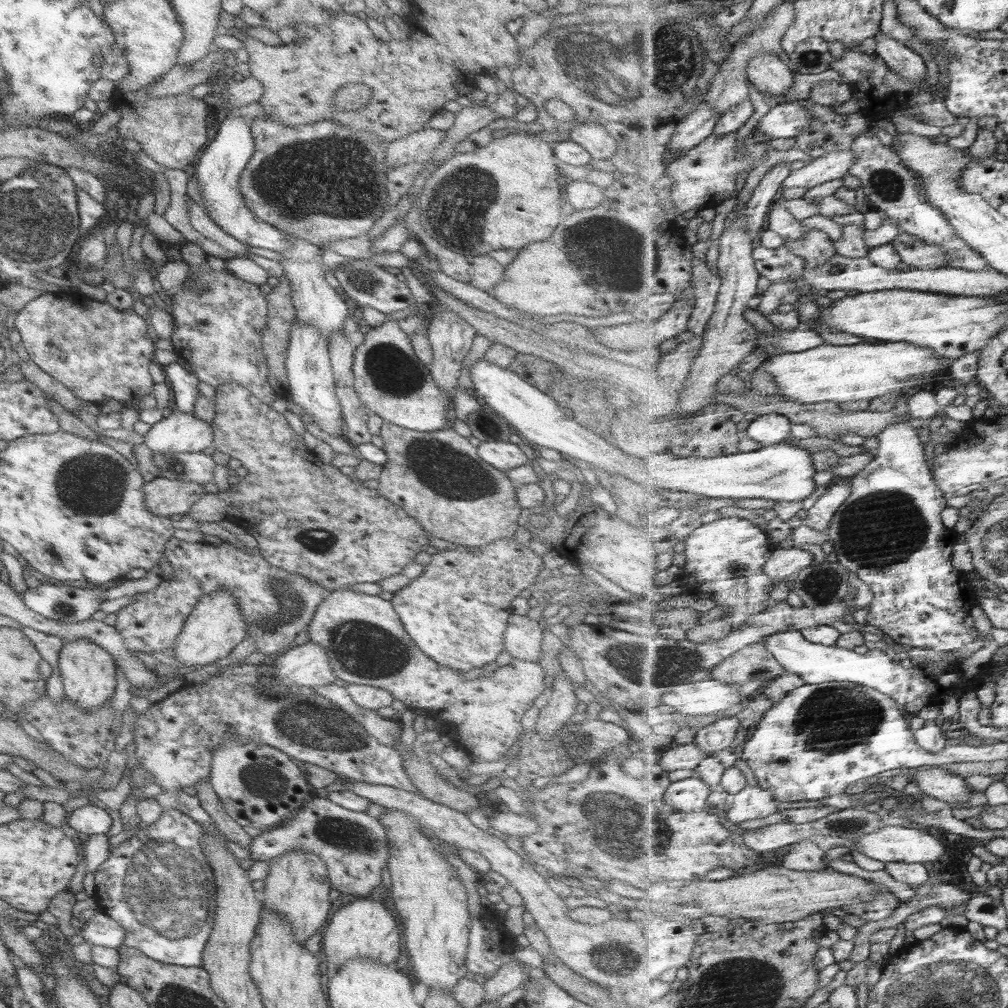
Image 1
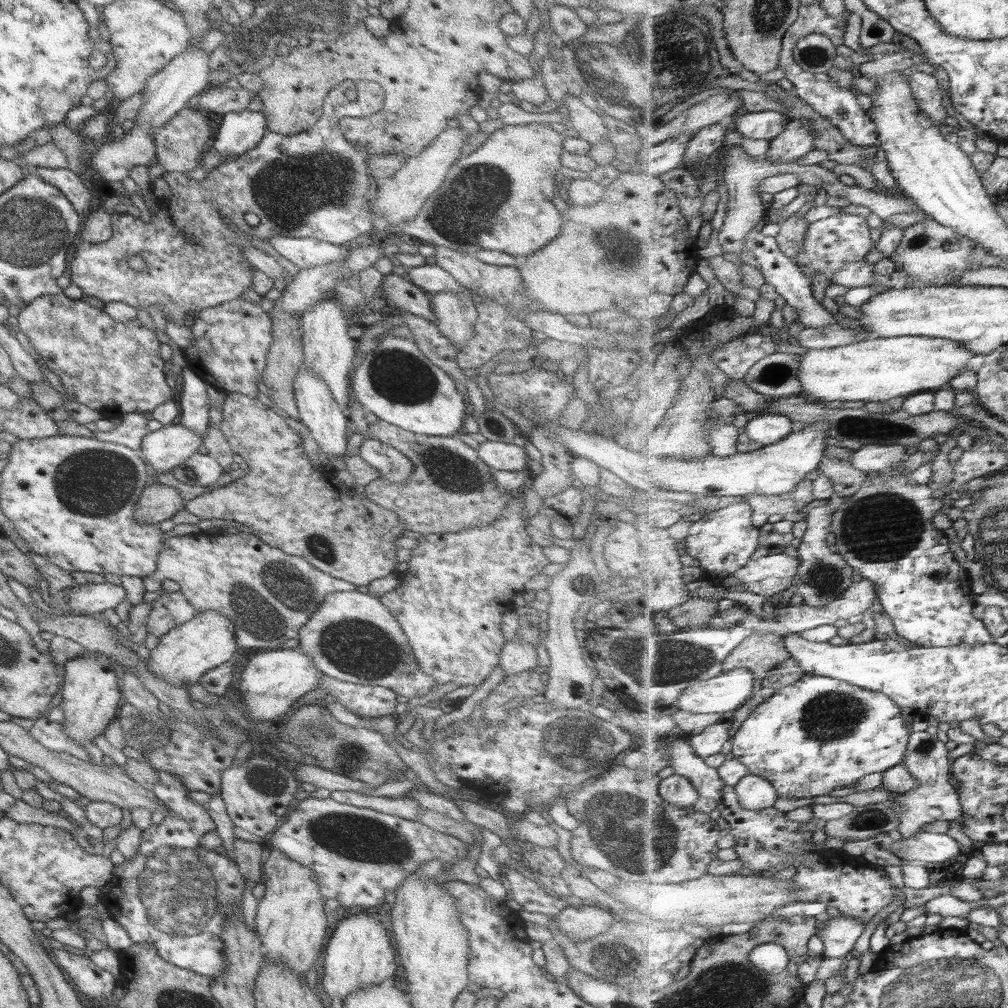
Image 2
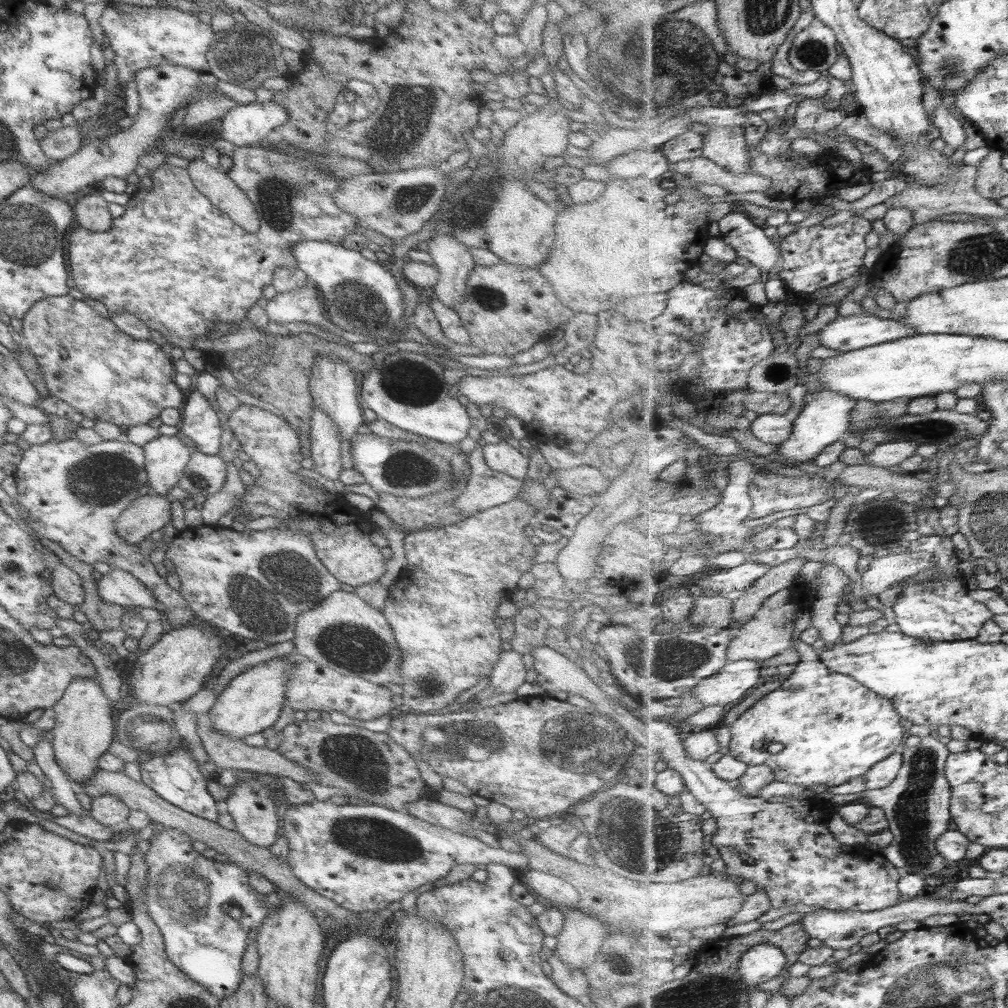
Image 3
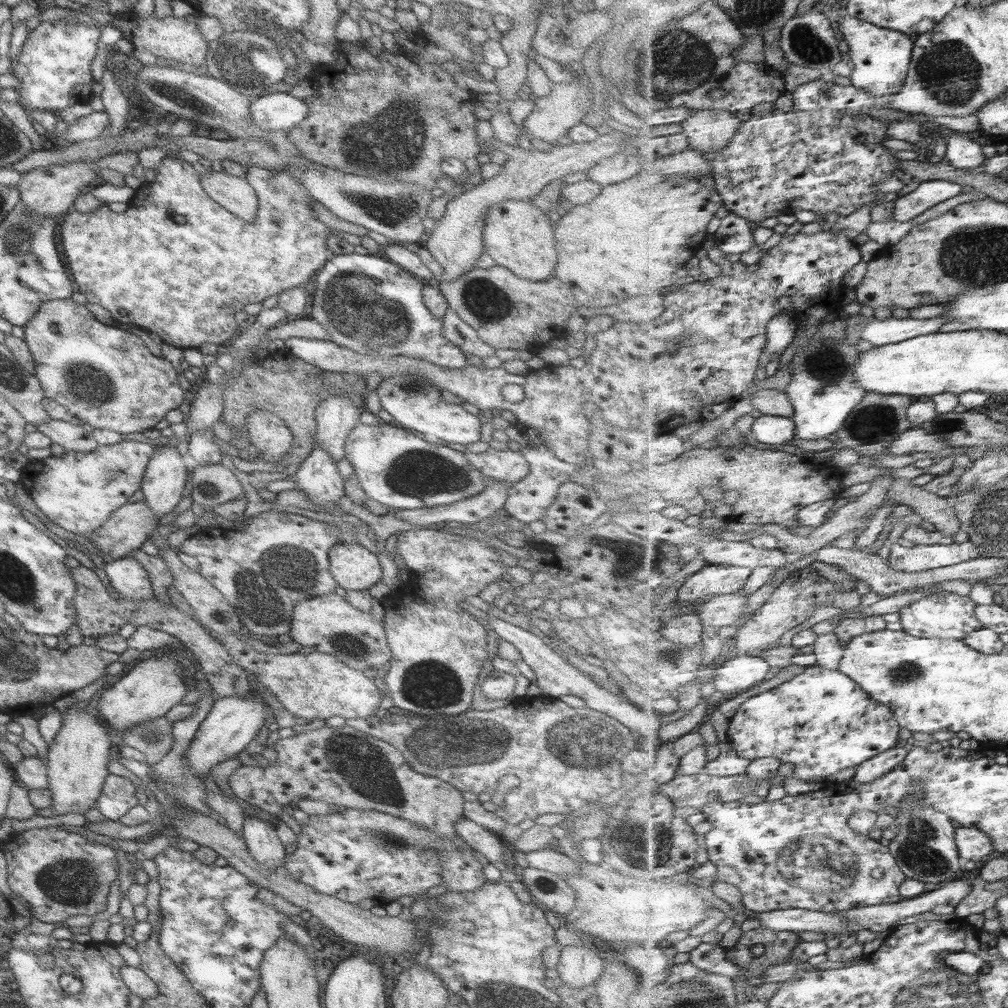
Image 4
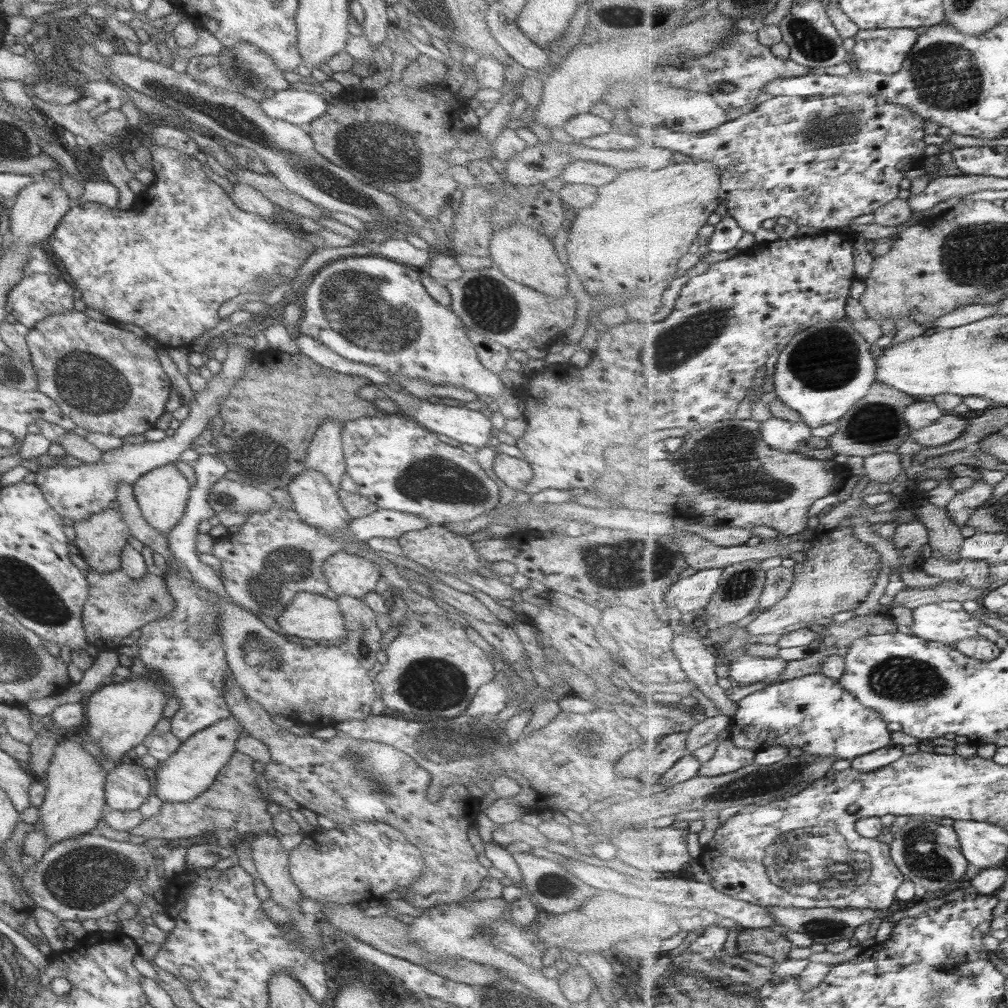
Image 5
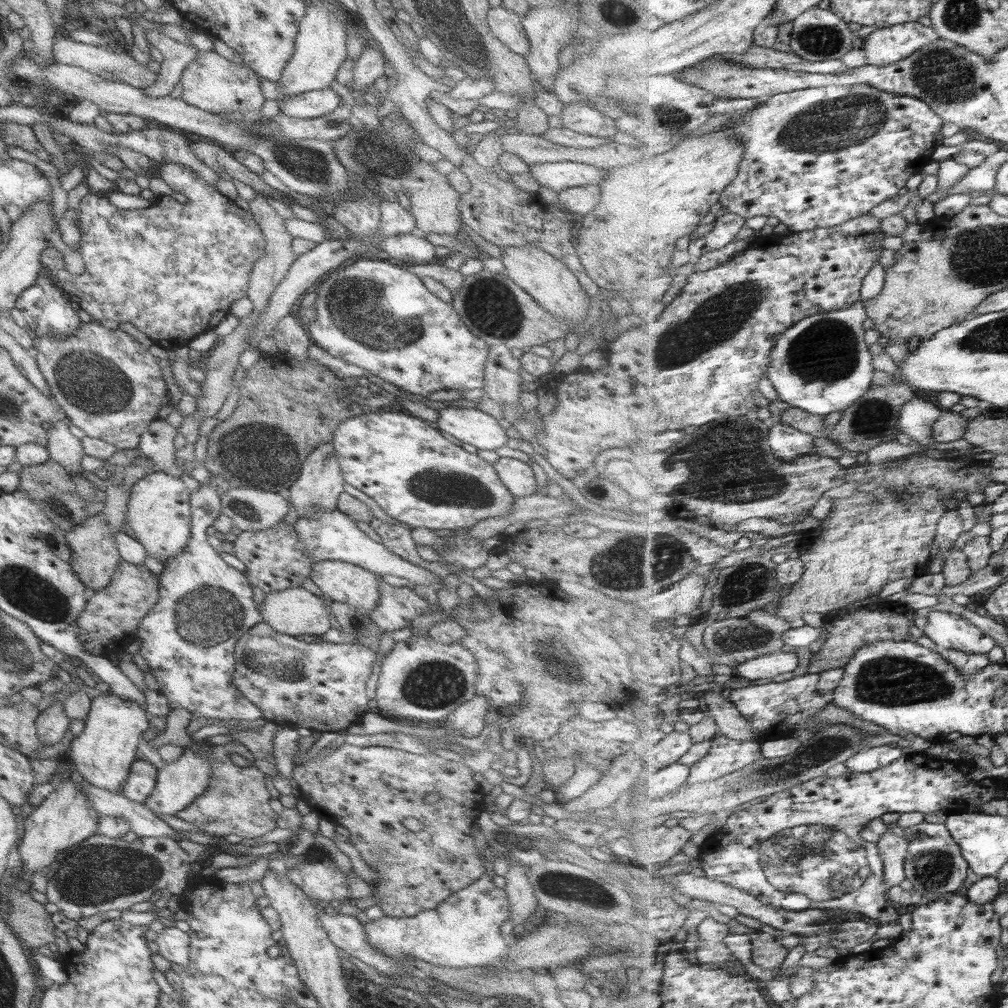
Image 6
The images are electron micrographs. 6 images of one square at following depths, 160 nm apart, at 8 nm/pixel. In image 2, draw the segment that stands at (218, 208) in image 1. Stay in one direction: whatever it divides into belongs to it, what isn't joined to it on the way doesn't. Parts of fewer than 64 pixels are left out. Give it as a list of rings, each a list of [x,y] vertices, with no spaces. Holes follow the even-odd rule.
[[[245,109],[229,112],[221,118],[221,123],[219,124],[213,139],[213,150],[221,156],[222,161],[225,161],[226,156],[229,155],[234,159],[236,156],[242,155],[250,148],[255,147],[265,131],[265,116],[263,116],[260,111],[250,112]],[[272,236],[268,243],[275,250],[277,256],[288,260],[298,270],[344,262],[349,251],[340,245],[312,238]]]

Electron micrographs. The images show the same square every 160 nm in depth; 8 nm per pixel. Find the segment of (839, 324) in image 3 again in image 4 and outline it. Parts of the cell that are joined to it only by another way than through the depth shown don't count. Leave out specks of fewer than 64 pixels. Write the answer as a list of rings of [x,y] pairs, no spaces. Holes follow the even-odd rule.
[[[892,316],[884,321],[871,319],[865,328],[859,329],[859,334],[861,334],[859,340],[868,341],[875,347],[898,344],[917,338],[917,336],[940,332],[945,323],[947,320],[939,316],[928,320],[915,320],[909,317],[899,319]]]

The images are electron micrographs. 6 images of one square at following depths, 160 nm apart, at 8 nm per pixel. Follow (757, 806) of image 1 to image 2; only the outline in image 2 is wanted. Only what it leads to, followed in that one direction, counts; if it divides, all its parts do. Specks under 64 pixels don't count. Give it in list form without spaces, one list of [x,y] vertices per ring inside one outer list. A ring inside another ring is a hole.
[[[749,774],[737,784],[736,794],[739,796],[740,804],[747,810],[763,810],[771,808],[775,800],[780,798],[775,786],[761,776]]]

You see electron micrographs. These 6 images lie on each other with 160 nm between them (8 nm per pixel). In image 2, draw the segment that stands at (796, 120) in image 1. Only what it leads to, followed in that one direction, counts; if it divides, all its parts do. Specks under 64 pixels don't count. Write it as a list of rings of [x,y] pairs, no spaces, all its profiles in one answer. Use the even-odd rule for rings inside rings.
[[[744,112],[736,114],[734,124],[741,136],[755,140],[771,140],[779,136],[787,126],[787,117],[774,112]]]

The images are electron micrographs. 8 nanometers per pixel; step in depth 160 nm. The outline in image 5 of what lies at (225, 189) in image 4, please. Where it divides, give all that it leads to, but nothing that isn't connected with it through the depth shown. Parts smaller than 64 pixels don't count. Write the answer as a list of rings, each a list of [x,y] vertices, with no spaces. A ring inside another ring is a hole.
[[[237,183],[233,184],[233,190],[226,193],[230,196],[233,204],[237,205],[243,212],[253,212],[265,220],[272,220],[278,214],[278,207],[271,204],[262,194],[253,188]]]

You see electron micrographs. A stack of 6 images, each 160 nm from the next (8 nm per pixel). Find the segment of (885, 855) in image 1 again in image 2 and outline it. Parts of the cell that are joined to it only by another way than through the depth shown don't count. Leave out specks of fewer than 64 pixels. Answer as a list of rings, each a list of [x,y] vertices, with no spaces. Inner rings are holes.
[[[921,832],[915,834],[913,837],[901,838],[898,835],[895,836],[895,845],[889,849],[889,851],[897,856],[902,862],[906,863],[925,863],[935,862],[946,863],[951,858],[959,856],[961,854],[961,844],[946,833],[935,833],[935,832]]]

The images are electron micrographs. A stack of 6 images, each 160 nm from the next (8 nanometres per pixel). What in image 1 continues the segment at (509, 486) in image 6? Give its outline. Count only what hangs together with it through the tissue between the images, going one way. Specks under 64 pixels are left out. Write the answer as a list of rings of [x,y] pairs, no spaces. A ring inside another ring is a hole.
[[[491,440],[479,442],[476,447],[478,458],[501,472],[508,471],[518,466],[529,464],[525,454],[515,444]]]

